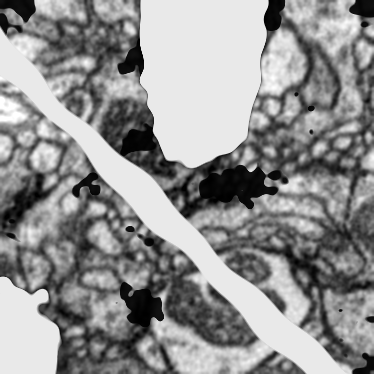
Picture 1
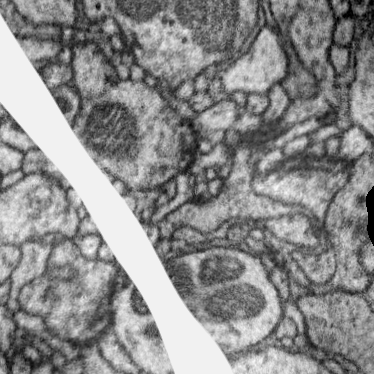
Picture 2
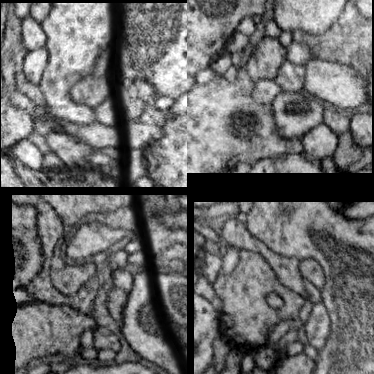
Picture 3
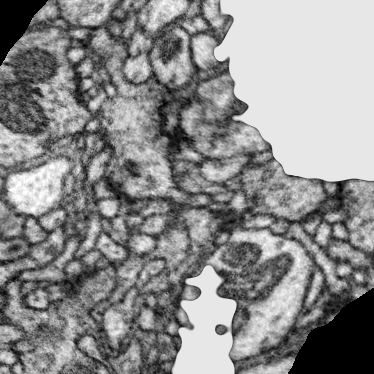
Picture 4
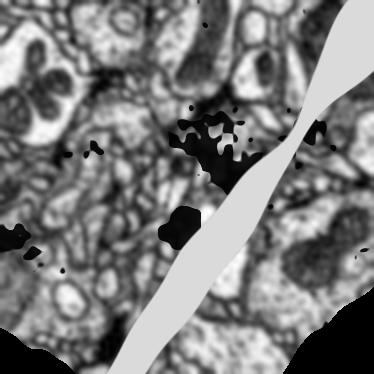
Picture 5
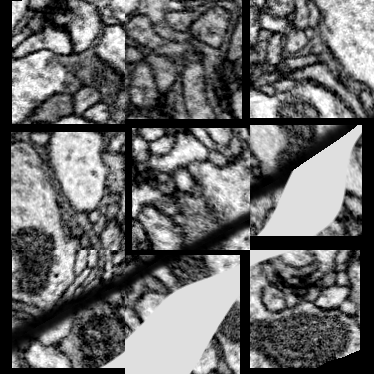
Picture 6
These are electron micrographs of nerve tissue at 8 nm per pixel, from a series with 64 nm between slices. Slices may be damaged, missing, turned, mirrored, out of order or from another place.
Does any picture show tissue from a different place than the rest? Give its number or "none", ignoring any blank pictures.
none

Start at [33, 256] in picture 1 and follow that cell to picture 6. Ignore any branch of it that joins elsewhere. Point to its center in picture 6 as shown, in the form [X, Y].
[273, 298]

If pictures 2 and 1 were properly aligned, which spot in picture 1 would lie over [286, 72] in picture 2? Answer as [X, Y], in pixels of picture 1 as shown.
[302, 74]

